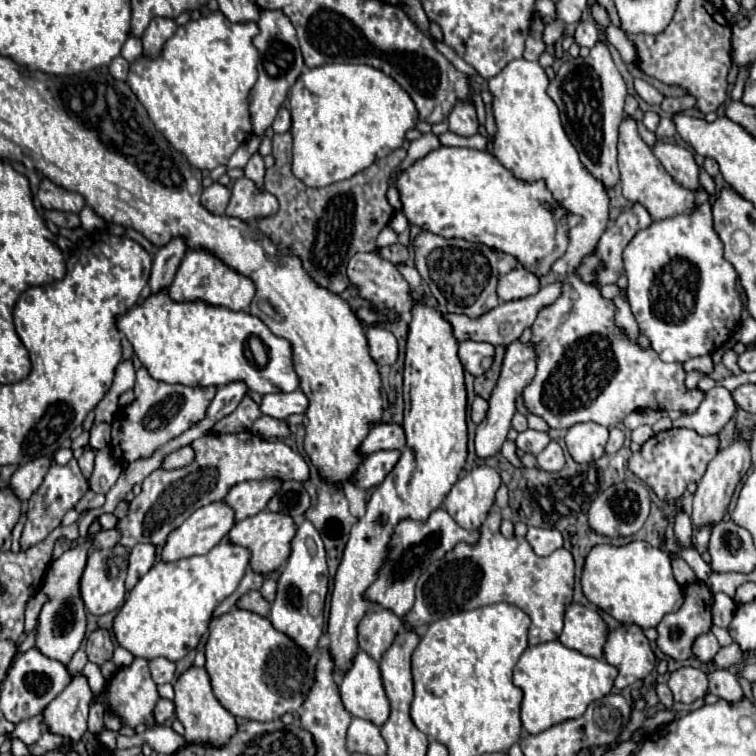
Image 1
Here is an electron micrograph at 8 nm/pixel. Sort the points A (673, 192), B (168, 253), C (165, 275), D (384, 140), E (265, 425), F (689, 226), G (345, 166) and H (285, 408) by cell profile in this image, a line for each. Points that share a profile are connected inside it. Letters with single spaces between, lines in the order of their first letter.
A
B C
D G
E
F
H

